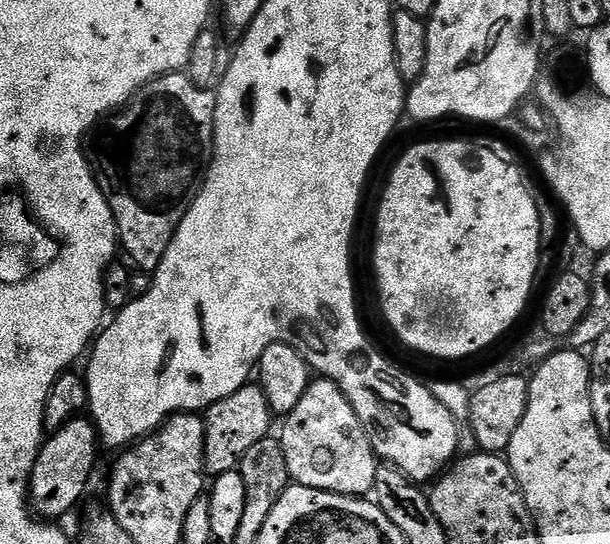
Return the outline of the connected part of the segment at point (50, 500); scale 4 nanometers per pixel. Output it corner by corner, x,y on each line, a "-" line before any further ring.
88,417
71,419
62,430
56,430
42,441
37,459
29,473
29,497
32,513
41,520
61,520
85,494
85,485
97,466
99,439

